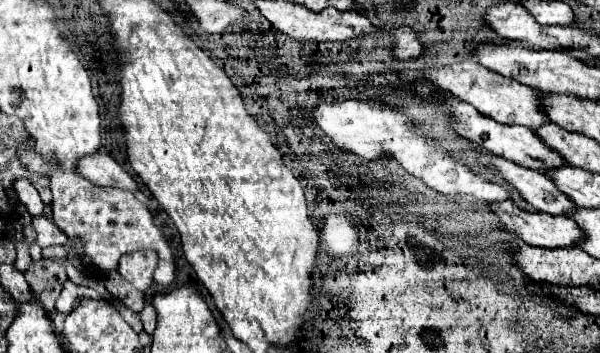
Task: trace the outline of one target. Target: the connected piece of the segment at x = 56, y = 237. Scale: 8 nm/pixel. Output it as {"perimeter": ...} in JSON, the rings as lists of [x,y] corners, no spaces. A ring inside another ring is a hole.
{"perimeter":[[[35,217],[35,219],[33,219],[33,225],[35,225],[37,233],[39,233],[37,245],[39,245],[41,249],[53,247],[53,245],[65,245],[67,239],[69,239],[69,237],[65,237],[65,235],[57,229],[57,225],[55,225],[53,221],[49,221],[49,219],[45,219],[45,217]]]}

